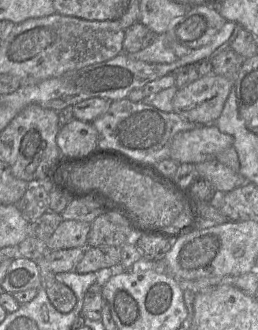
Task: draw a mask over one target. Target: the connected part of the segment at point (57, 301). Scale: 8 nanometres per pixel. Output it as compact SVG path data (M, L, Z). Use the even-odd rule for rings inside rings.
M45 257L36 260L41 275L42 285L52 305L62 313L70 312L77 303L74 292L65 284L55 278L55 273L50 269Z

